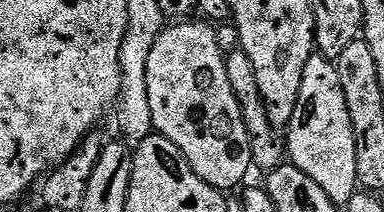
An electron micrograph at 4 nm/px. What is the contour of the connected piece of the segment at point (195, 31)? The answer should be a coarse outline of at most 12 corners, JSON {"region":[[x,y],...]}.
{"region":[[198,19],[147,60],[153,128],[211,187],[254,168],[226,50]]}

